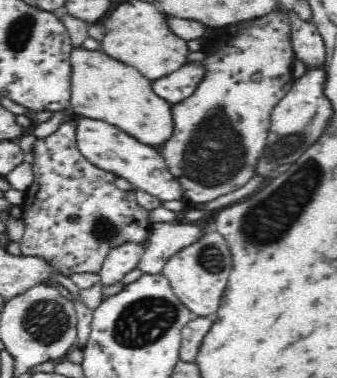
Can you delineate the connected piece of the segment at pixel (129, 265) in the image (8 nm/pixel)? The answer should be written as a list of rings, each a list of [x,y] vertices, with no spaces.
[[[128,242],[110,250],[98,274],[102,286],[114,286],[116,282],[120,282],[128,272],[138,266],[142,254],[143,246],[135,242]]]

